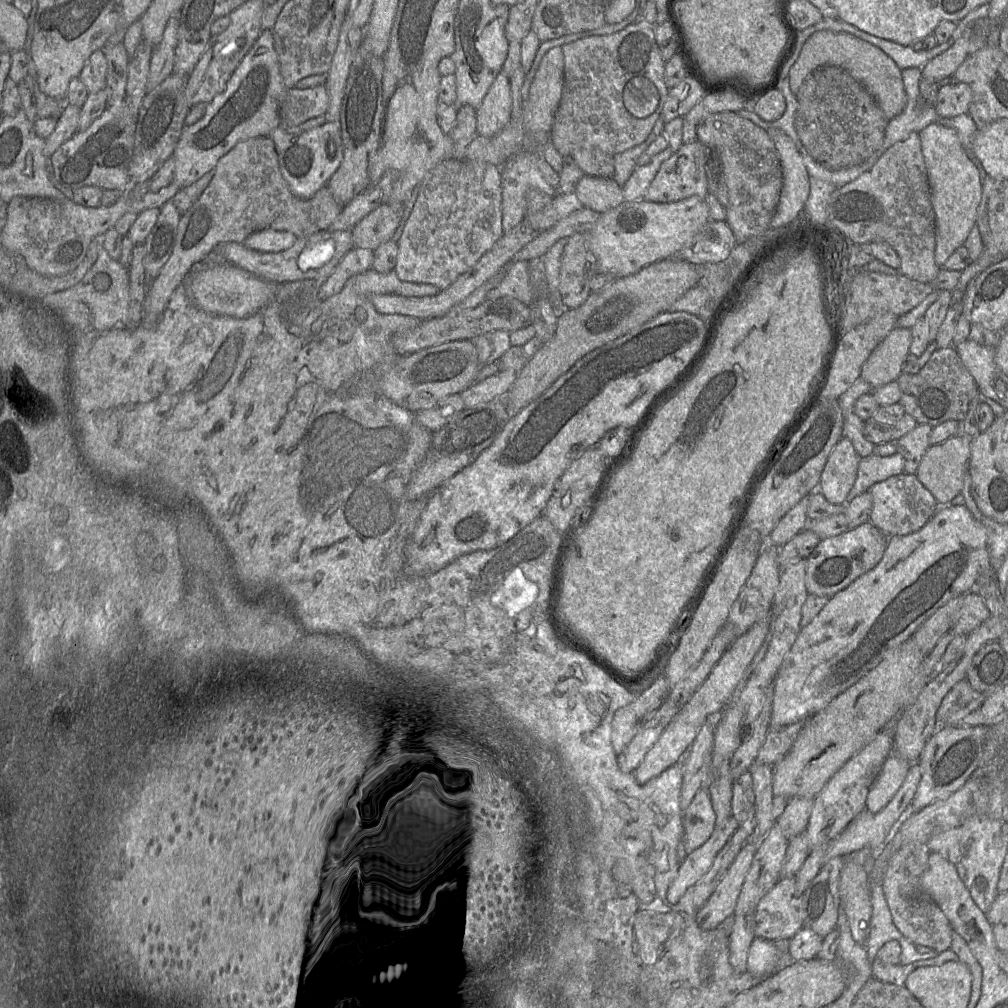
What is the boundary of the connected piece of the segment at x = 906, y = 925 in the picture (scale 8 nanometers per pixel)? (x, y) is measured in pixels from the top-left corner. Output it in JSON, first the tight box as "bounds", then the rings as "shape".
{"bounds":[882,843,953,953],"shape":[[[910,843],[901,847],[889,861],[882,879],[882,889],[898,931],[911,943],[941,953],[950,948],[953,930],[940,907],[919,891],[919,879],[927,868],[929,854],[926,844]]]}

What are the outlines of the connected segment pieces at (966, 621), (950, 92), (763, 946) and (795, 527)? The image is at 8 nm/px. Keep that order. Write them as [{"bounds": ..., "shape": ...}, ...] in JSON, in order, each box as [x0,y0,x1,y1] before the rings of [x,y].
[{"bounds":[952,591,990,635],"shape":[[[969,591],[963,596],[963,604],[952,630],[968,635],[989,618],[990,612],[983,598],[976,592]]]},{"bounds":[935,82,971,118],"shape":[[[952,82],[938,89],[935,110],[941,118],[967,114],[971,101],[970,86],[962,82]]]},{"bounds":[747,938,780,979],"shape":[[[755,938],[748,954],[747,970],[757,979],[764,979],[777,972],[780,949],[775,943]]]},{"bounds":[768,495,809,546],"shape":[[[809,495],[802,497],[776,524],[768,543],[782,546],[808,525]]]}]

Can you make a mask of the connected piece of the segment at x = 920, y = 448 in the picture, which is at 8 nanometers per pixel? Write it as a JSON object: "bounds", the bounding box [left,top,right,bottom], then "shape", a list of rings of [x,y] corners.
{"bounds":[897,424,932,473],"shape":[[[917,424],[914,429],[897,440],[897,452],[904,458],[905,473],[916,473],[924,454],[930,447],[929,437],[932,428],[929,424]]]}

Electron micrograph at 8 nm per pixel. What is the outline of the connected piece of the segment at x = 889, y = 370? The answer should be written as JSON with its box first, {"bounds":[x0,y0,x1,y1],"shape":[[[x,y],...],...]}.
{"bounds":[860,326,911,389],"shape":[[[896,326],[864,362],[860,377],[873,389],[897,380],[902,373],[902,363],[909,353],[911,341],[911,328]]]}

